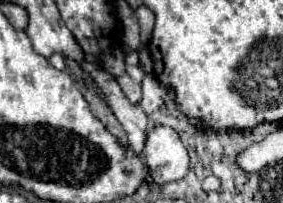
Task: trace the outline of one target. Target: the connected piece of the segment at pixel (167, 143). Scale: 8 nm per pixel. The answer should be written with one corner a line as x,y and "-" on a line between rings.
153,126
147,132
141,160
151,170
151,180
159,186
175,182
189,172
189,154
171,126

